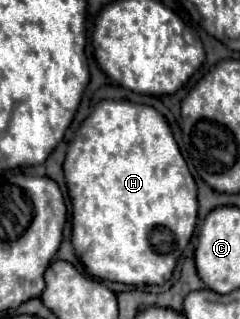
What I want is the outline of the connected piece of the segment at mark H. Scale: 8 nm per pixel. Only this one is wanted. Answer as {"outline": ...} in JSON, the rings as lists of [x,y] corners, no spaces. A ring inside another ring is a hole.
{"outline":[[[101,102],[79,126],[63,164],[71,206],[71,244],[85,270],[119,284],[163,284],[171,278],[179,254],[187,248],[198,219],[197,186],[165,118],[151,106]]]}

